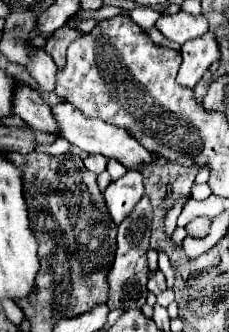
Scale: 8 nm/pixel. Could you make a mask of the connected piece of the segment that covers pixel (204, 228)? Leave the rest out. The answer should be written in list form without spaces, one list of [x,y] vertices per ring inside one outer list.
[[[196,218],[186,226],[186,232],[192,238],[206,238],[210,232],[210,220],[208,218]]]

